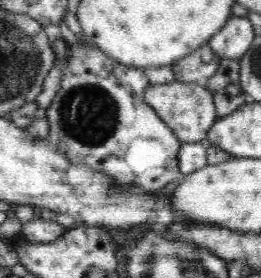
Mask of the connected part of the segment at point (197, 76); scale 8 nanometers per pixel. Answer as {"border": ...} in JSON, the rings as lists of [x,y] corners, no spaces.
{"border":[[[205,42],[191,54],[170,65],[175,75],[175,81],[203,83],[218,71],[220,60],[221,57],[217,56]]]}

